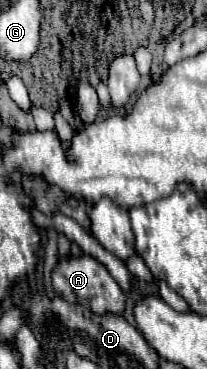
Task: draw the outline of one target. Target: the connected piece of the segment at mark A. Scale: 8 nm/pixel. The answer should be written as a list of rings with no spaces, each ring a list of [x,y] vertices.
[[[83,254],[81,258],[61,258],[59,266],[53,270],[53,288],[55,292],[71,304],[81,304],[89,308],[93,314],[103,316],[103,314],[123,314],[125,312],[125,294],[119,288],[119,284],[111,278],[107,268],[97,262],[93,256]]]

